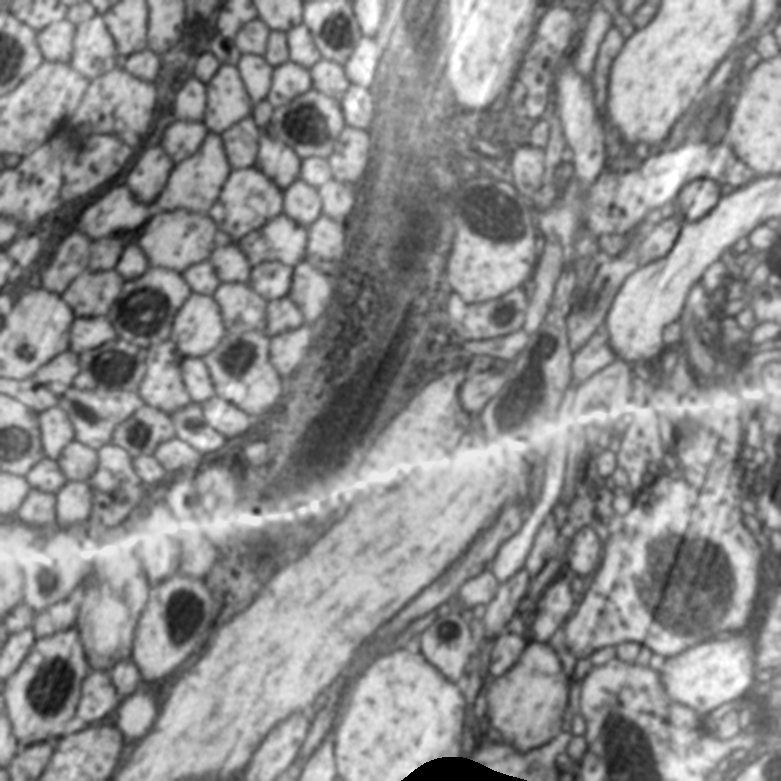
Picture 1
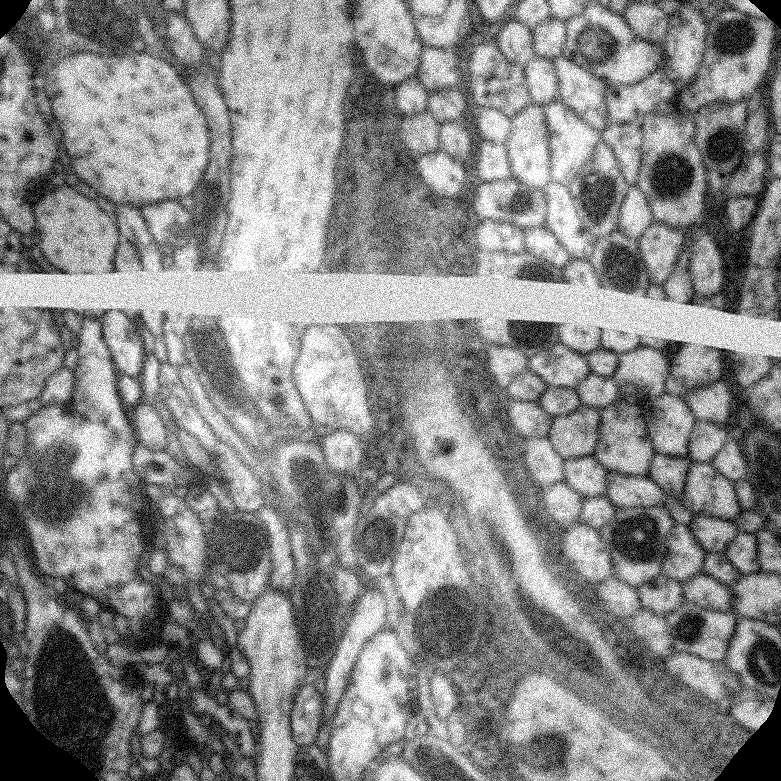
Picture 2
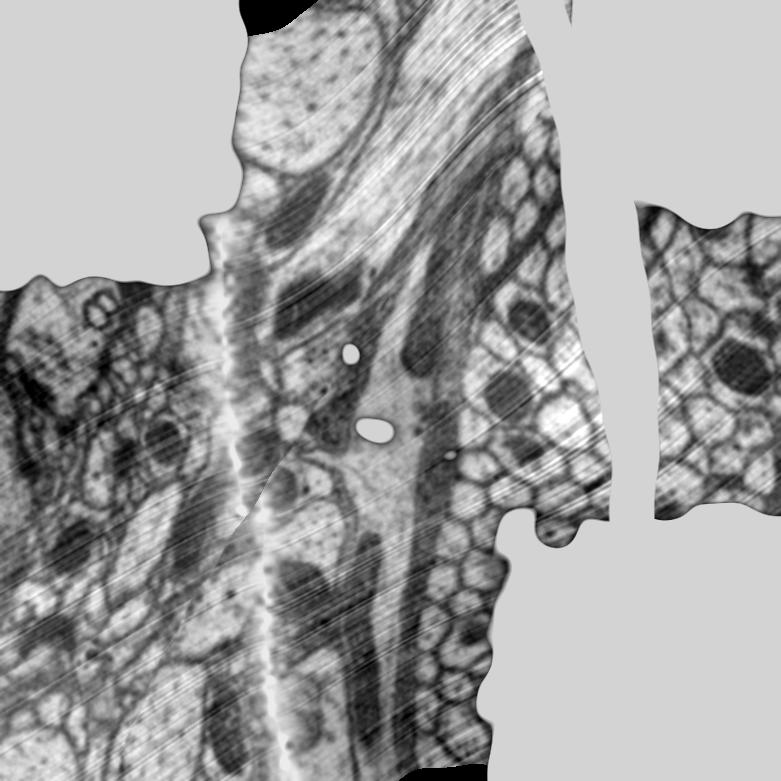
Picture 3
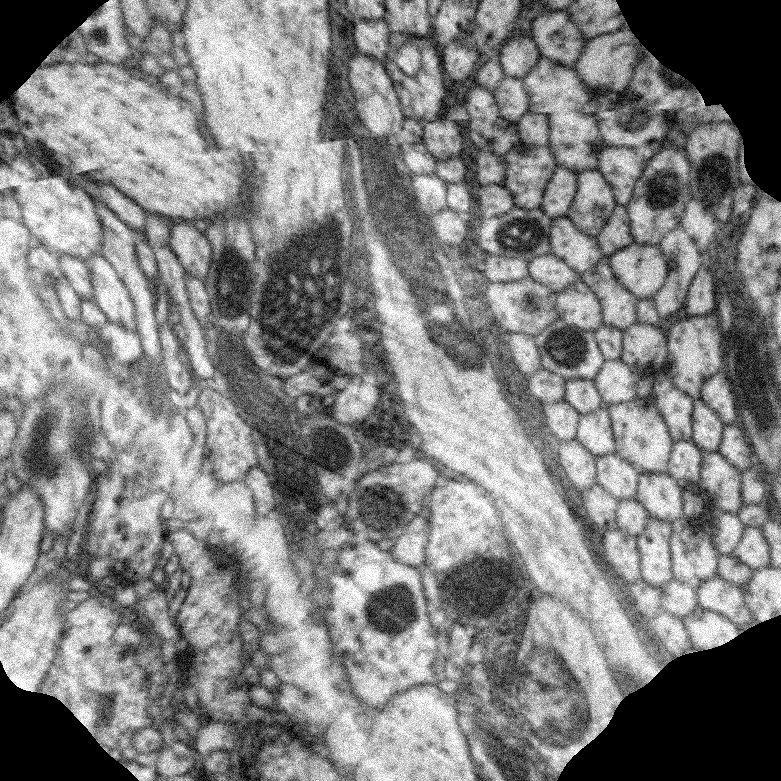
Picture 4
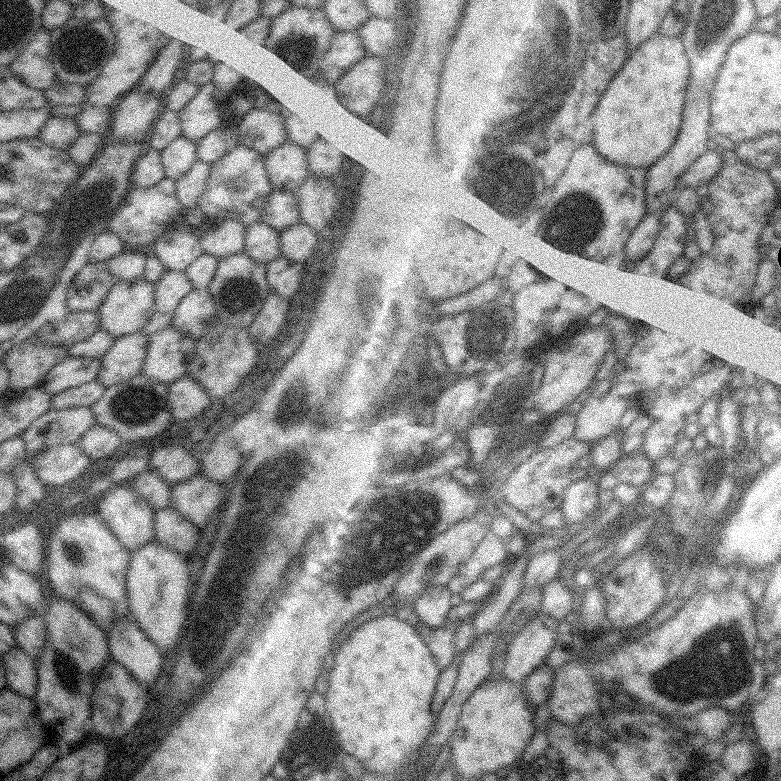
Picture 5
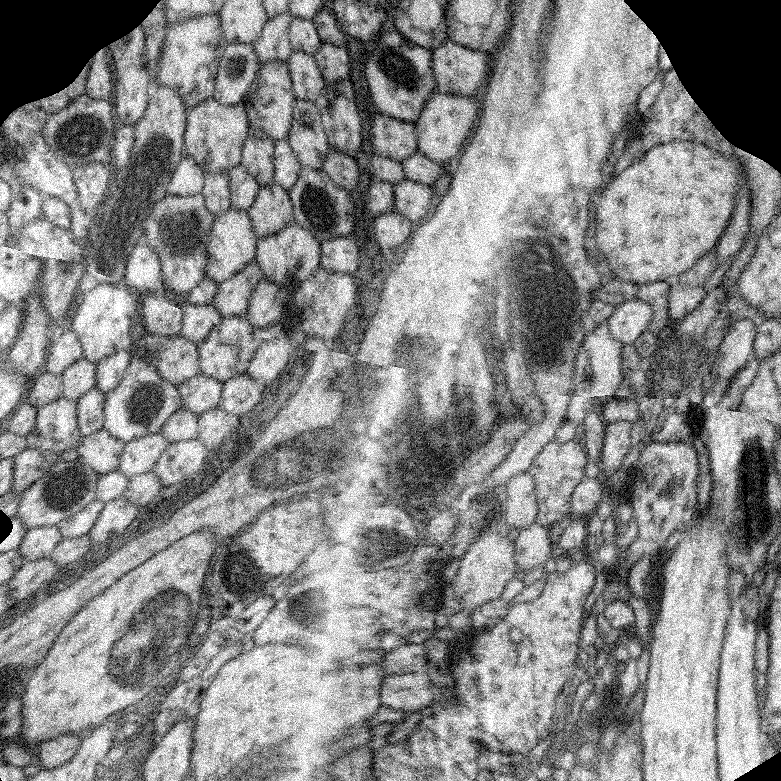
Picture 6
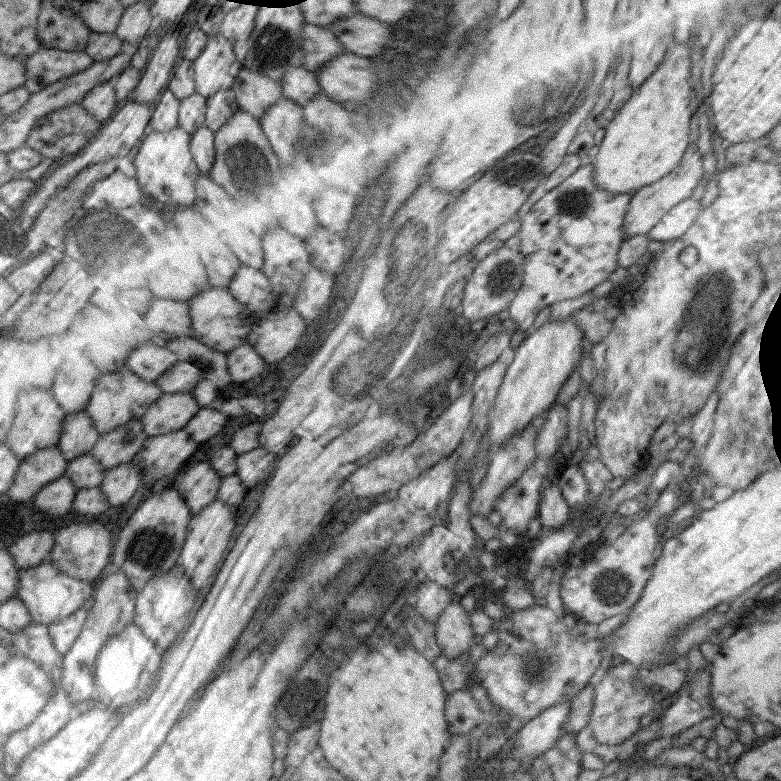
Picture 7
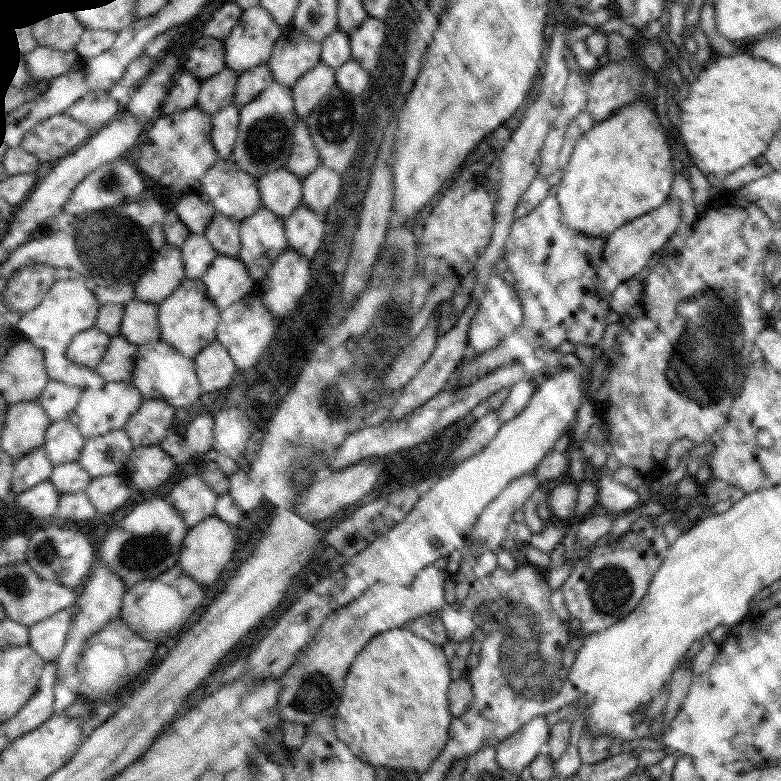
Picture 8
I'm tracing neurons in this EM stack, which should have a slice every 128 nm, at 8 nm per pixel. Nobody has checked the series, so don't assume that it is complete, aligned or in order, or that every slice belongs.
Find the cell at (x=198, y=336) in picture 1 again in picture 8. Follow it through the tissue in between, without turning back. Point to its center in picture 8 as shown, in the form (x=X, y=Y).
(x=228, y=281)

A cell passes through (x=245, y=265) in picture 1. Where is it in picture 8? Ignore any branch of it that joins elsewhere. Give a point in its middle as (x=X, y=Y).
(x=234, y=194)

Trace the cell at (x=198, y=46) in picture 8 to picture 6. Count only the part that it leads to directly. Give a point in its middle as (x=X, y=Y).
(x=48, y=390)

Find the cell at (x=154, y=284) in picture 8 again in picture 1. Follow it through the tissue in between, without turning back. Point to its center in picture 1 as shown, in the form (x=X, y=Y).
(x=94, y=295)

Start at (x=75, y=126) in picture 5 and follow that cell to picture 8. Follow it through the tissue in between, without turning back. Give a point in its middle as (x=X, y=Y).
(x=96, y=109)

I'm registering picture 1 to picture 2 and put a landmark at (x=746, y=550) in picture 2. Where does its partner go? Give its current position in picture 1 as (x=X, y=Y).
(x=250, y=30)

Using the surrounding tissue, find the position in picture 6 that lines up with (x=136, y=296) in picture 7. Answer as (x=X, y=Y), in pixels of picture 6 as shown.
(x=236, y=195)

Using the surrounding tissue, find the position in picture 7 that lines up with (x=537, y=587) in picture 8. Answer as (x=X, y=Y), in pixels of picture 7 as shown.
(x=531, y=585)

